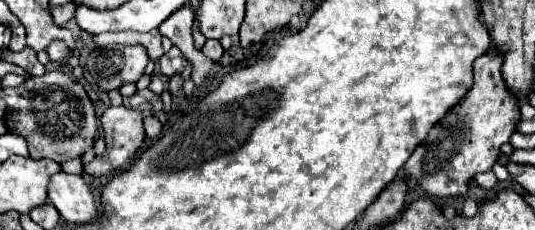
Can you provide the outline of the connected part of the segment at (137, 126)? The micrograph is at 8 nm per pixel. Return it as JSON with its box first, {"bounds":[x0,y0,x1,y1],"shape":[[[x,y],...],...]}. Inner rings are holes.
{"bounds":[84,105,144,177],"shape":[[[124,105],[108,107],[100,117],[106,149],[102,155],[96,155],[94,161],[86,163],[84,171],[100,177],[126,165],[136,155],[144,141],[142,119],[144,117],[140,111],[126,109]]]}

